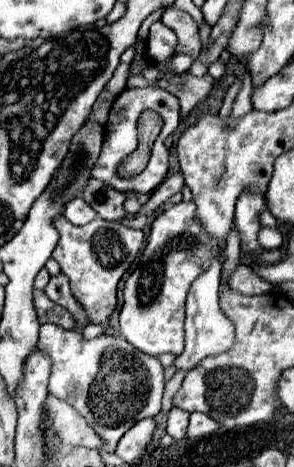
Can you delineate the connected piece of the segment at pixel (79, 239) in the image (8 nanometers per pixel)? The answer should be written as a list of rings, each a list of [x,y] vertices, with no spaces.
[[[65,216],[55,218],[55,228],[59,230],[59,242],[53,250],[53,258],[69,278],[73,296],[83,304],[93,324],[107,324],[117,304],[117,284],[137,258],[143,246],[143,232],[103,218],[95,218],[85,226],[75,226]]]

